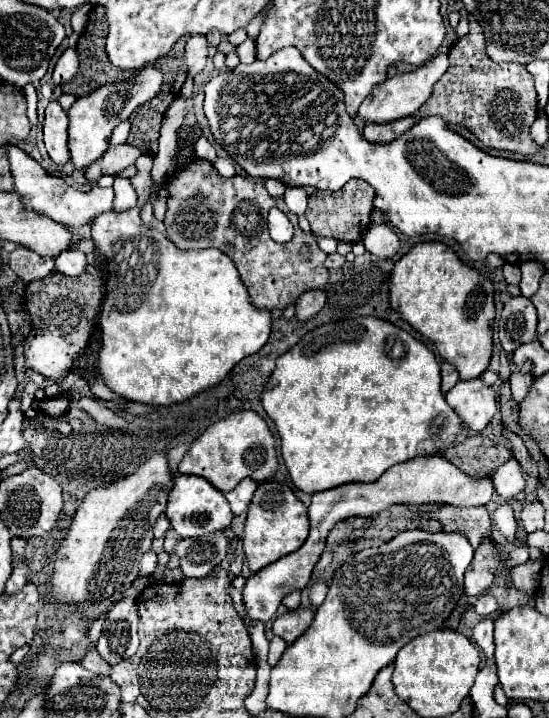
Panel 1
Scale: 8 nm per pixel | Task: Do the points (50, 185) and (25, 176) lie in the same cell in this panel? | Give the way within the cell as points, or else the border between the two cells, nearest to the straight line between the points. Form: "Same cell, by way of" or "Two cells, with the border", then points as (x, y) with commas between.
Same cell, by way of (38, 180)

